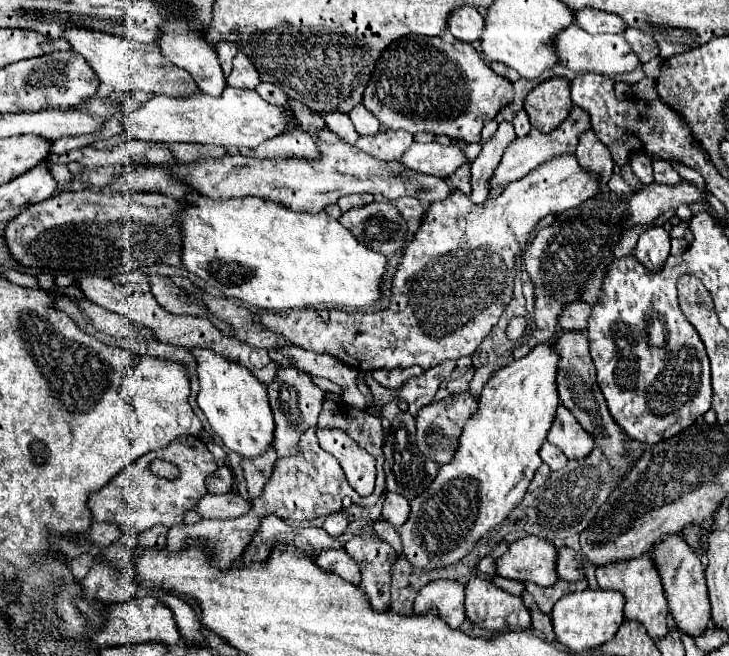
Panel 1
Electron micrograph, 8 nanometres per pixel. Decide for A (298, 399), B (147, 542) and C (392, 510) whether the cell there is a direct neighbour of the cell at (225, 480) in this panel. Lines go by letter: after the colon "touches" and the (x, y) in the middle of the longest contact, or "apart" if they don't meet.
A: apart
B: apart
C: apart

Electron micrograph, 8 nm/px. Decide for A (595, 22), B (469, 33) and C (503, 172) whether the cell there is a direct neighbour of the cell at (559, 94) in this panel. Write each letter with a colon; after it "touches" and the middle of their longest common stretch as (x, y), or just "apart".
A: apart
B: apart
C: touches (556, 126)

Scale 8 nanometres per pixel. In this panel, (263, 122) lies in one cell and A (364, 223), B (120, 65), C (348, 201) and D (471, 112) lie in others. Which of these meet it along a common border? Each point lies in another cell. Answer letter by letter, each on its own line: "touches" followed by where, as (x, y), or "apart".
A: apart
B: touches (176, 97)
C: apart
D: apart

